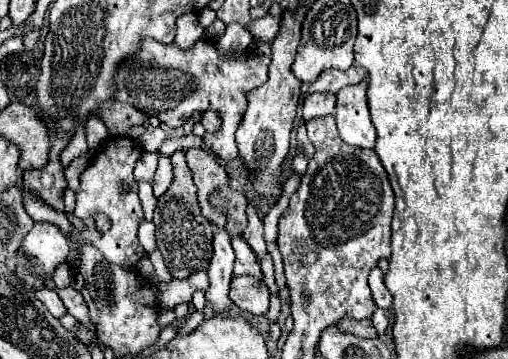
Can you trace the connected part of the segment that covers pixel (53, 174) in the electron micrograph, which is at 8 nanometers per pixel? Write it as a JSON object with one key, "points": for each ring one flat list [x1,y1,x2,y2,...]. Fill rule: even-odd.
{"points":[[53,145,51,147,51,161,43,169,39,169,39,171,23,171,23,189,35,193,45,205,53,207,55,211,63,211,63,191,67,189,67,181,65,181,65,175,63,175,65,167,59,161,59,153,61,153,61,147]]}

